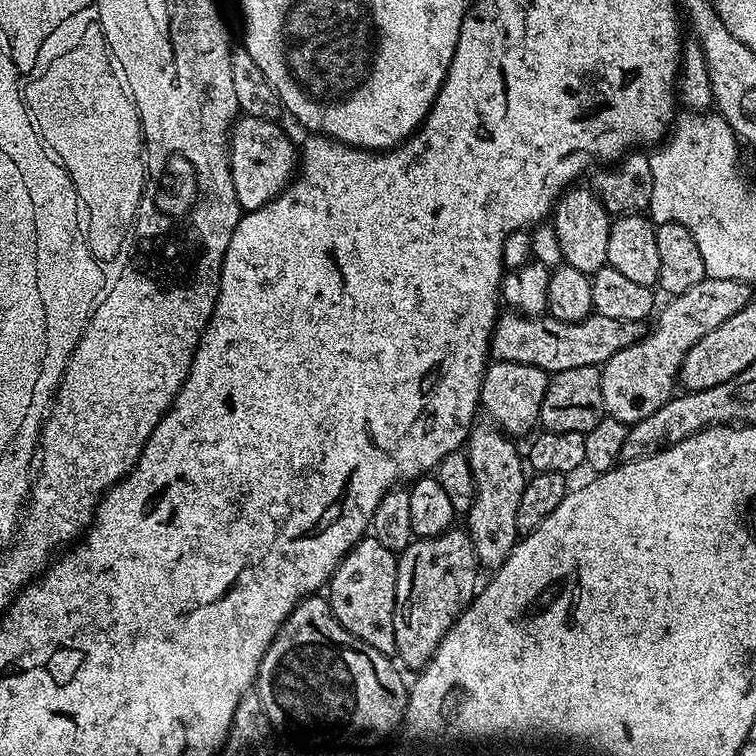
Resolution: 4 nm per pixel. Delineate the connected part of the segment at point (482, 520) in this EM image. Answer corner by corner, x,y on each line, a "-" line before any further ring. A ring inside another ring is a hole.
483,423
473,427
466,441
472,481
476,483
476,497
466,513
466,531
476,551
479,567
495,570
508,557
521,535
518,530
518,501
526,483
526,464
521,449
519,452
505,433
491,423

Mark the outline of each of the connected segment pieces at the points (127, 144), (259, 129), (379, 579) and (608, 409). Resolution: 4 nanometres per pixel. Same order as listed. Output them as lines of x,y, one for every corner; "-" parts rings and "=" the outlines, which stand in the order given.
91,11
79,12
62,22
62,26
58,26
54,34
46,38
44,49
46,59
38,74
31,77
33,80
30,84
23,85
24,103
47,151
58,157
74,182
79,203
86,213
88,248
97,260
107,262
119,254
124,246
124,239
127,236
129,239
136,212
140,208
140,199
144,196
146,153
140,115
127,87
114,71
114,64
110,59
110,44
104,38
101,21
=
241,115
233,123
228,137
228,165
234,182
234,194
244,212
253,212
276,199
298,171
298,148
275,120
=
371,534
365,535
344,555
344,561
334,570
326,585
326,599
334,618
362,638
374,650
391,657
396,650
394,642
394,606
396,605
397,553
392,552
=
706,278
698,282
698,286
690,286
690,290
671,297
669,304
659,309
656,325
653,328
651,325
637,344
618,350
618,354
600,368
605,413
623,426
631,426
671,400
678,388
680,367
694,342
722,326
726,318
738,314
738,310
753,299
752,290
752,284
743,284
741,280

